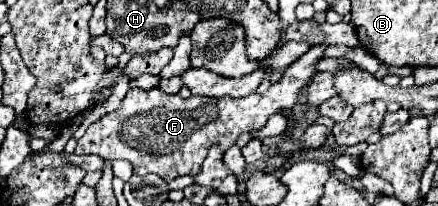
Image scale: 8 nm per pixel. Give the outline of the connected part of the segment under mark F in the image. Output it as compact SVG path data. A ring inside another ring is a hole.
M312 46L302 58L290 64L284 76L264 94L254 92L244 98L190 96L184 100L178 94L162 92L159 87L148 92L138 87L130 88L116 112L106 114L86 130L78 140L76 154L98 154L104 160L128 160L134 166L134 174L158 174L166 182L184 174L196 176L214 142L228 150L236 144L240 134L264 128L272 114L294 110L298 92L308 86L318 72L316 64L324 58L324 50L326 46Z

